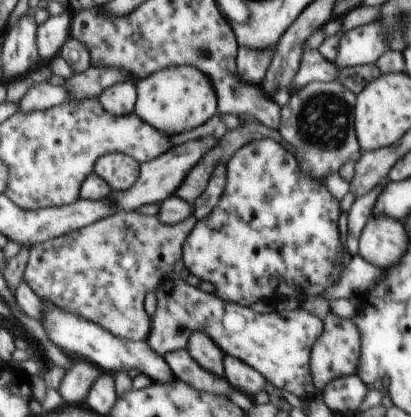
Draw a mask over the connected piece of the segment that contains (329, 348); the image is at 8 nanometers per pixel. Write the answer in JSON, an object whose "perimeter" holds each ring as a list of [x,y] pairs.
{"perimeter":[[[329,312],[323,319],[323,333],[319,335],[310,353],[311,379],[315,389],[321,391],[328,381],[354,374],[358,369],[360,353],[359,330],[352,319],[344,319]]]}

